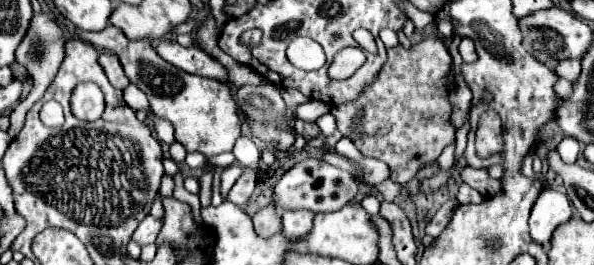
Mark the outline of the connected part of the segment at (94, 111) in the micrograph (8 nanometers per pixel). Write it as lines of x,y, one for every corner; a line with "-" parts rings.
81,83
70,98
71,113
81,121
97,121
105,111
105,99
97,85

